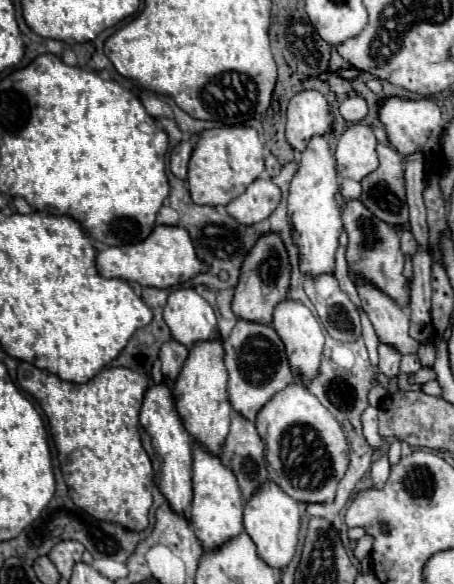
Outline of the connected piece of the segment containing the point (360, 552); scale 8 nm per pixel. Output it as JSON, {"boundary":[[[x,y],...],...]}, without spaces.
{"boundary":[[[362,536],[360,540],[358,540],[358,546],[356,546],[356,550],[354,550],[354,556],[358,558],[358,560],[362,560],[364,556],[368,556],[370,552],[372,552],[372,536]]]}

